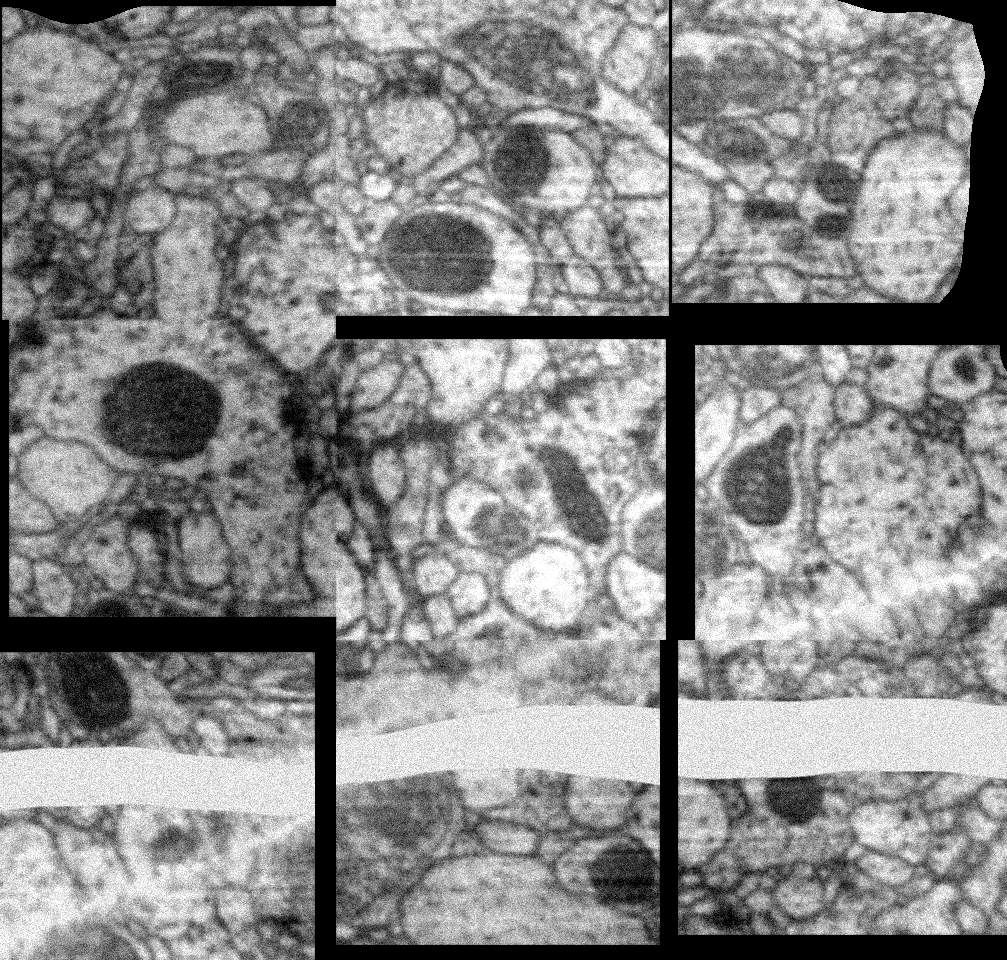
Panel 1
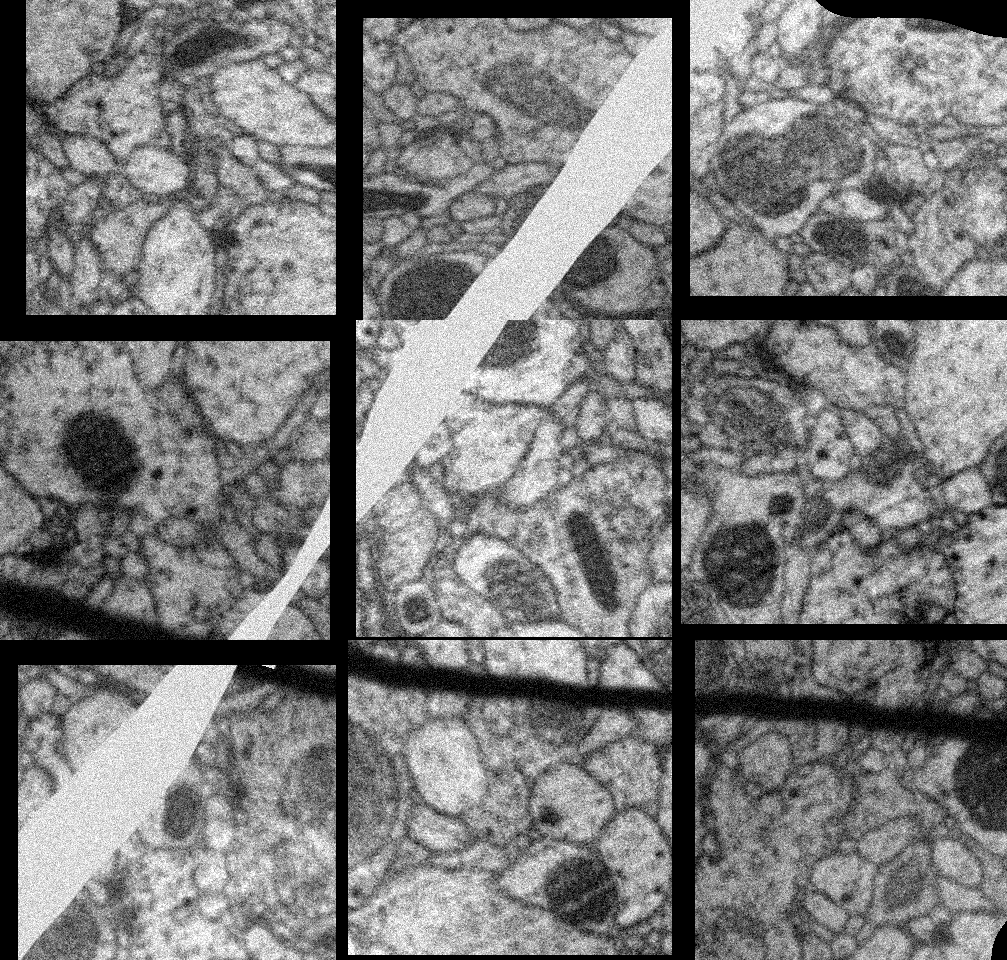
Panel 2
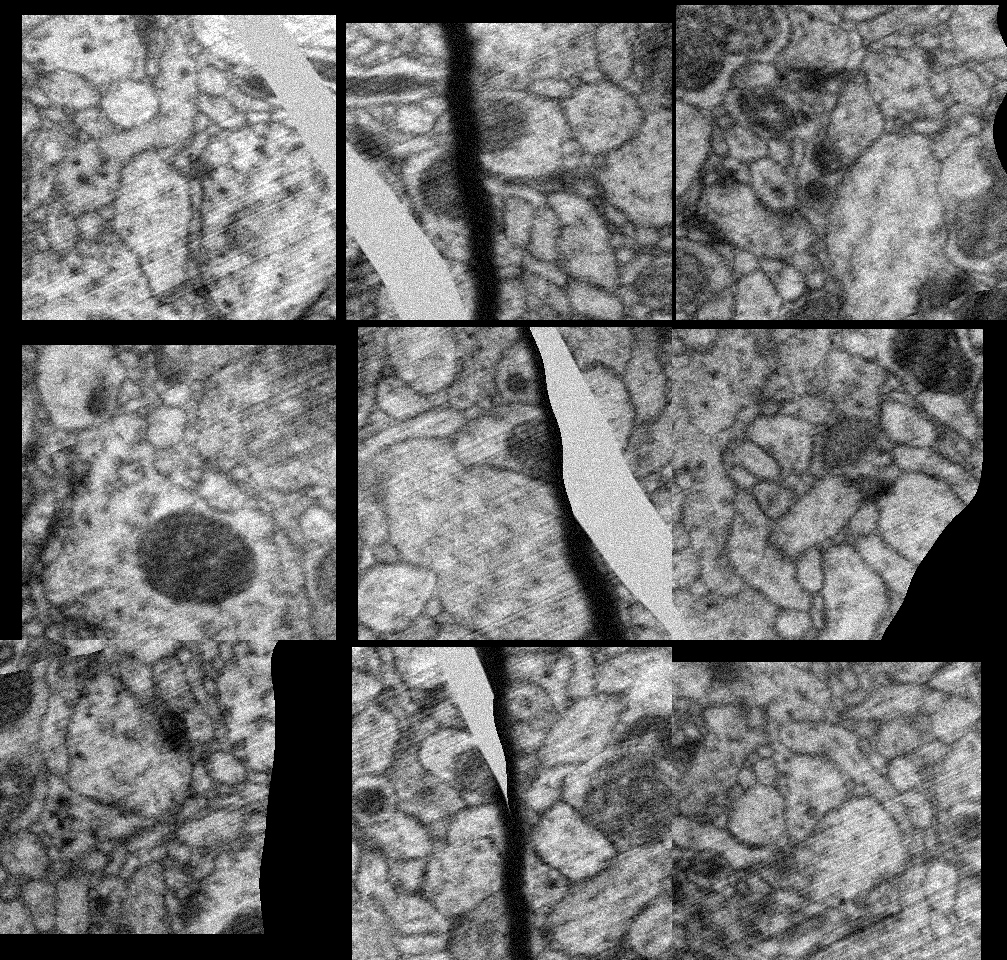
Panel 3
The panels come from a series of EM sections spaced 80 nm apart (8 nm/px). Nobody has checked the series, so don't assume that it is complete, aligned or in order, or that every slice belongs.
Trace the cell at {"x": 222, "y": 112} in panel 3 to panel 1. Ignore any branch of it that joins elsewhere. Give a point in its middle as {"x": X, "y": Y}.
{"x": 219, "y": 189}

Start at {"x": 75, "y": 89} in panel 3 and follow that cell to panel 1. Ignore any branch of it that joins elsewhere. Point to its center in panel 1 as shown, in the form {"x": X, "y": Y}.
{"x": 71, "y": 214}

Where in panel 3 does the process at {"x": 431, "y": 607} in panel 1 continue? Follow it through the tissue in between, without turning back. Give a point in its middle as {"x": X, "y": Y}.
{"x": 372, "y": 882}

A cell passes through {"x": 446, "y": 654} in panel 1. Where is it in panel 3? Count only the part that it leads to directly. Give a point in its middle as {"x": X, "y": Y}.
{"x": 464, "y": 873}

